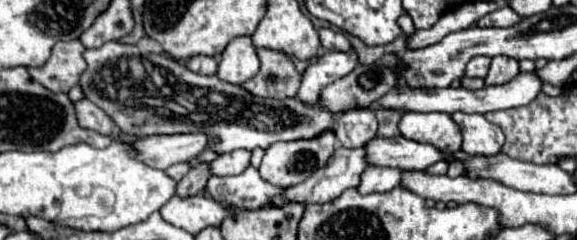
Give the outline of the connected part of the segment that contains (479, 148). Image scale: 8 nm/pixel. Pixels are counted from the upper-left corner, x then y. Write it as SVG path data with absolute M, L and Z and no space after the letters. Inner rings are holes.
M455 111L451 113L451 119L459 125L463 135L461 151L467 155L483 155L491 157L497 155L505 143L503 131L489 123L481 113L463 113Z

